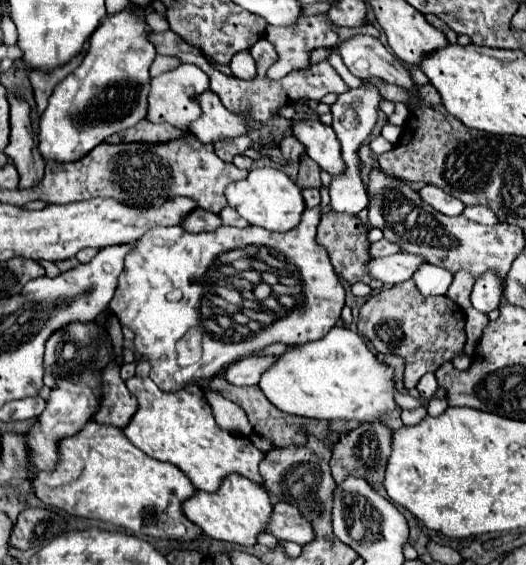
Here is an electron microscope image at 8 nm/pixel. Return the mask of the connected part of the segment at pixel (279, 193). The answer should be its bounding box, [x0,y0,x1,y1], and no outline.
[225,167,305,233]

